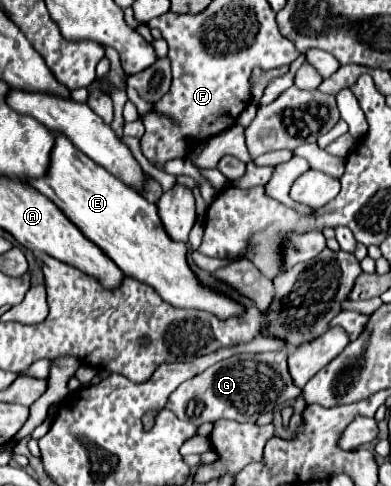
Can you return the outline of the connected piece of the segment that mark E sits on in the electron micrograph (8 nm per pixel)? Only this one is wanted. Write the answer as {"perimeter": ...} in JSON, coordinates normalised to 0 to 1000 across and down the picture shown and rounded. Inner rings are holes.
{"perimeter":[[[143,274],[133,344],[123,344],[123,360],[113,360],[113,368],[92,368],[82,385],[138,414],[148,430],[215,479],[215,488],[256,508],[317,566],[394,591],[435,628],[537,640],[563,656],[614,648],[624,640],[614,623],[506,582],[476,541],[476,504],[450,500],[425,484],[399,422],[379,418],[322,377],[307,377],[292,360],[276,360],[266,344],[246,344],[246,335],[220,319],[205,319],[164,278]]]}

